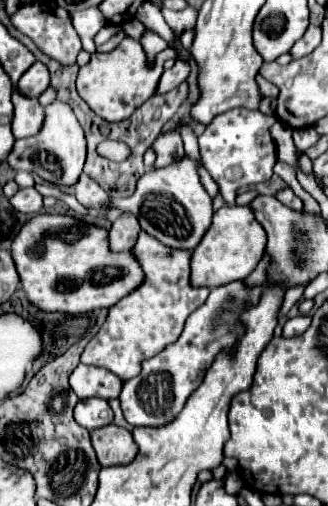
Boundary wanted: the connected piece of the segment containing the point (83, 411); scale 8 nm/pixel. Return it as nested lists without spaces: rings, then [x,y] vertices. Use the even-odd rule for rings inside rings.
[[[93,397],[93,399],[81,399],[75,407],[75,421],[85,429],[99,429],[109,423],[113,423],[113,411],[107,401]]]

